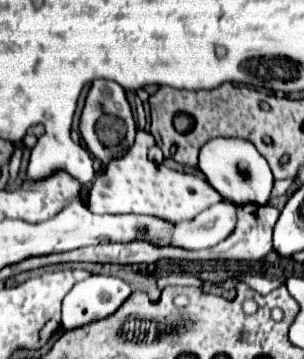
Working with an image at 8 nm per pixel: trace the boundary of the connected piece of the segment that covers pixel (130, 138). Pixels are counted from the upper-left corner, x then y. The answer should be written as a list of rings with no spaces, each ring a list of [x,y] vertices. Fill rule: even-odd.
[[[94,79],[92,81],[92,87],[88,91],[88,97],[86,97],[86,103],[84,103],[84,109],[82,109],[82,117],[80,117],[80,135],[82,135],[82,141],[86,143],[86,147],[90,149],[90,153],[94,157],[98,157],[100,161],[108,163],[112,157],[118,157],[122,151],[126,151],[132,143],[134,143],[134,135],[136,135],[136,125],[134,125],[134,119],[132,119],[132,111],[130,111],[130,105],[126,101],[126,93],[122,91],[122,87],[114,81],[108,81],[108,79]],[[102,115],[114,115],[118,117],[120,121],[124,121],[124,127],[126,127],[126,133],[124,133],[124,139],[128,141],[120,141],[116,145],[106,145],[102,143],[100,139],[100,133],[98,133],[98,123],[100,123],[100,117]]]

